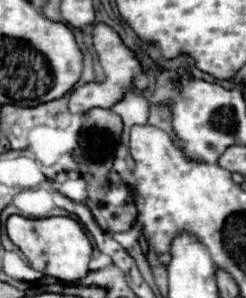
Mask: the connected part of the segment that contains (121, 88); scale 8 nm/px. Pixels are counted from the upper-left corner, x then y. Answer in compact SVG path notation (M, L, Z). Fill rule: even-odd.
M94 24L94 50L98 54L98 60L104 68L106 78L102 82L88 82L82 88L76 88L70 96L70 112L74 114L84 114L90 108L112 108L116 102L120 102L124 98L124 94L130 88L136 90L146 90L148 88L148 78L142 70L142 64L138 60L138 56L122 42L122 38L116 34L116 30L112 30L108 24Z

